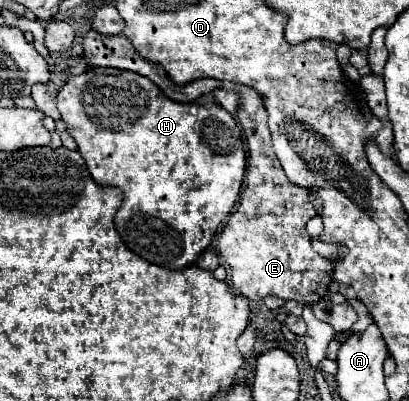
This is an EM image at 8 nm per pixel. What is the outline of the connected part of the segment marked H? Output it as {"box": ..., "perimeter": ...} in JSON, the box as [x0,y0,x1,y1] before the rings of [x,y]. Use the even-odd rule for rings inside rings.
{"box":[57,67,245,269],"perimeter":[[[93,67],[81,75],[69,77],[59,87],[57,109],[61,111],[61,119],[65,121],[69,135],[77,141],[79,153],[85,159],[93,179],[99,185],[115,185],[123,191],[123,203],[115,215],[115,227],[117,227],[123,243],[127,243],[127,247],[133,253],[137,253],[139,257],[143,257],[151,263],[157,263],[165,269],[183,269],[187,265],[193,265],[195,259],[211,245],[213,235],[217,233],[223,219],[231,213],[231,209],[239,197],[239,189],[241,189],[243,173],[245,173],[245,149],[243,149],[243,135],[241,135],[237,121],[219,103],[209,103],[209,101],[205,101],[205,103],[201,103],[201,101],[179,103],[179,101],[173,101],[167,95],[163,95],[163,91],[159,91],[159,87],[155,87],[155,83],[143,75],[135,75],[133,71],[105,69],[105,67]]]}

